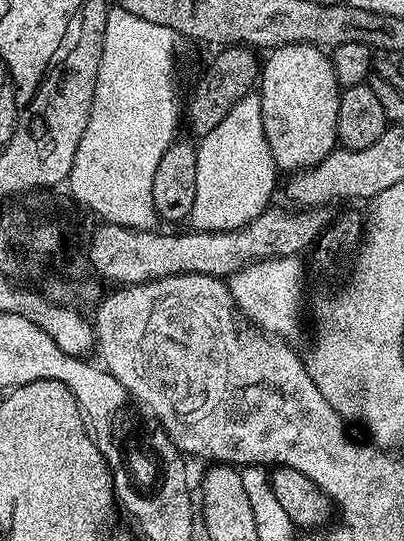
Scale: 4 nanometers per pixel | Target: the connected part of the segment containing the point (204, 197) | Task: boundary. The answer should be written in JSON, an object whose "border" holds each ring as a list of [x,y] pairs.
{"border":[[[248,94],[231,107],[215,130],[200,137],[197,144],[195,206],[191,206],[189,215],[192,227],[198,232],[231,232],[251,223],[270,207],[269,195],[277,188],[277,176],[279,177],[279,169],[264,134],[260,95]]]}

